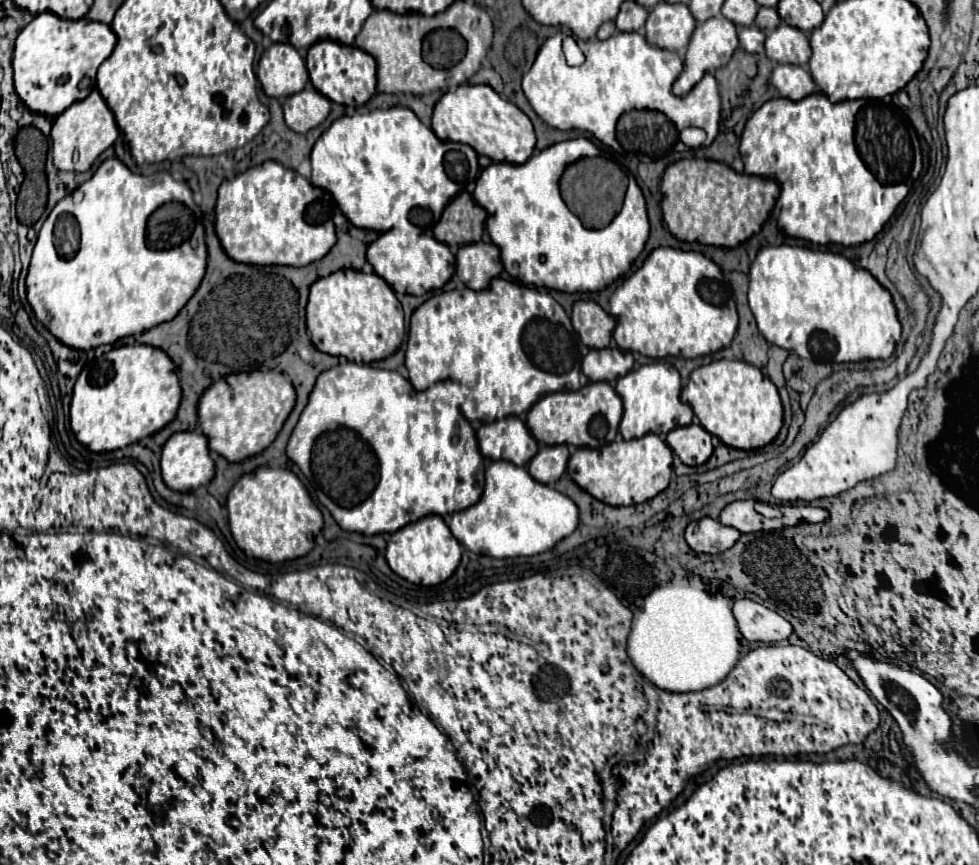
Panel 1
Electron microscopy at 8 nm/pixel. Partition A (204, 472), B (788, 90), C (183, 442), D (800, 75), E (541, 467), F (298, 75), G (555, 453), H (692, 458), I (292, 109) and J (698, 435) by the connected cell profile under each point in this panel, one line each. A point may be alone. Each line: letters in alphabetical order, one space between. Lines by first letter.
A C
B D
E G
F
H J
I

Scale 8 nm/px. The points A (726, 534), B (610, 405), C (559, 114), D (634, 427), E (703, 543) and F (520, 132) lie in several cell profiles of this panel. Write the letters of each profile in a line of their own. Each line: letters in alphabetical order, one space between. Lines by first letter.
A E
B
C
D
F

